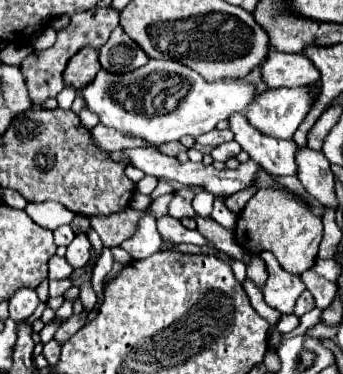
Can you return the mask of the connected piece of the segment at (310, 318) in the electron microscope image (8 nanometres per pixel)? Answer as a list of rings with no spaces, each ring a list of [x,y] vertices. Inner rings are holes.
[[[314,308],[314,310],[310,310],[310,312],[306,312],[306,314],[300,318],[300,326],[292,332],[284,334],[282,341],[294,336],[303,335],[308,328],[312,328],[314,324],[320,322],[320,316],[322,316],[322,310],[320,310],[320,308]]]

